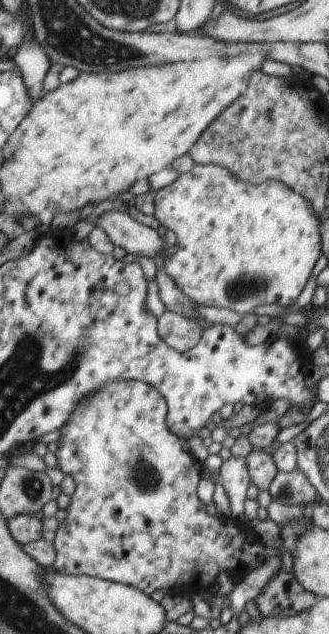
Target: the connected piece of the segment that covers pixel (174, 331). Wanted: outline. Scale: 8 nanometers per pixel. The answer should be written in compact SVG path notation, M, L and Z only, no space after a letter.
M165 310L159 320L159 335L167 347L178 352L192 349L200 340L202 329L197 322L184 315Z

